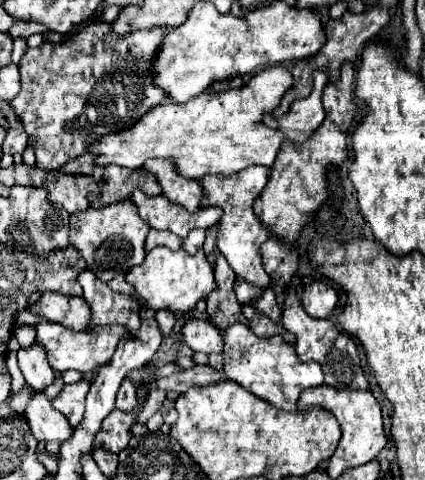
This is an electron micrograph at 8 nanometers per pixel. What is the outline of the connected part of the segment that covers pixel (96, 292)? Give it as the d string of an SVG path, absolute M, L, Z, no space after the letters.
M84 269L78 275L78 281L84 289L84 299L92 309L90 327L106 327L106 325L124 325L132 333L140 327L140 303L130 295L112 293L106 281L96 279L92 269Z

